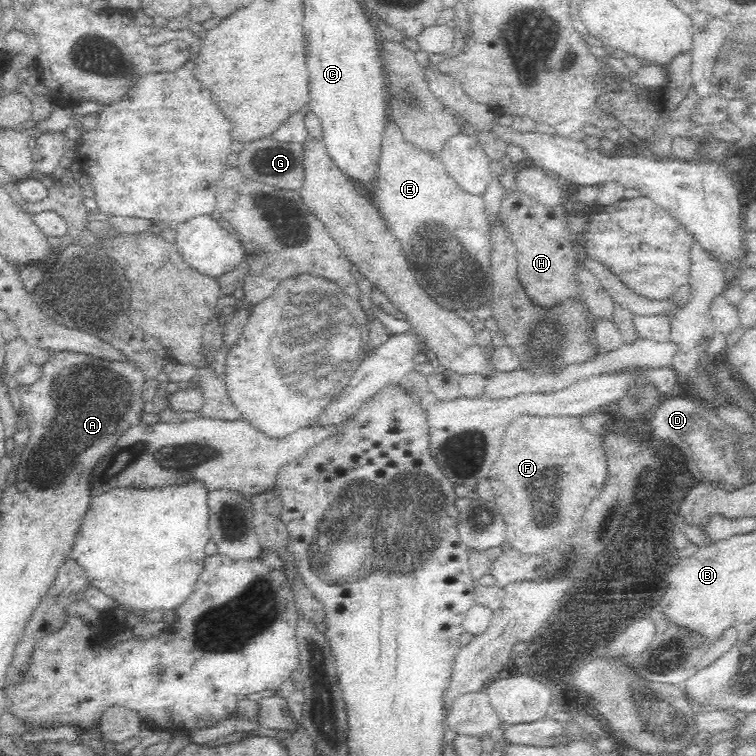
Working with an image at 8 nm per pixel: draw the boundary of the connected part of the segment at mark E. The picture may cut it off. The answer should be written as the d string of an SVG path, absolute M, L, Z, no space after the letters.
M385 126L373 185L374 203L392 236L402 245L405 259L418 284L445 309L457 312L461 316L464 312L472 314L476 308L492 302L494 290L494 281L491 279L491 226L486 217L482 198L458 188L454 178L448 176L444 164L440 164L438 156L428 156L412 144L408 144L400 134L396 126Z

